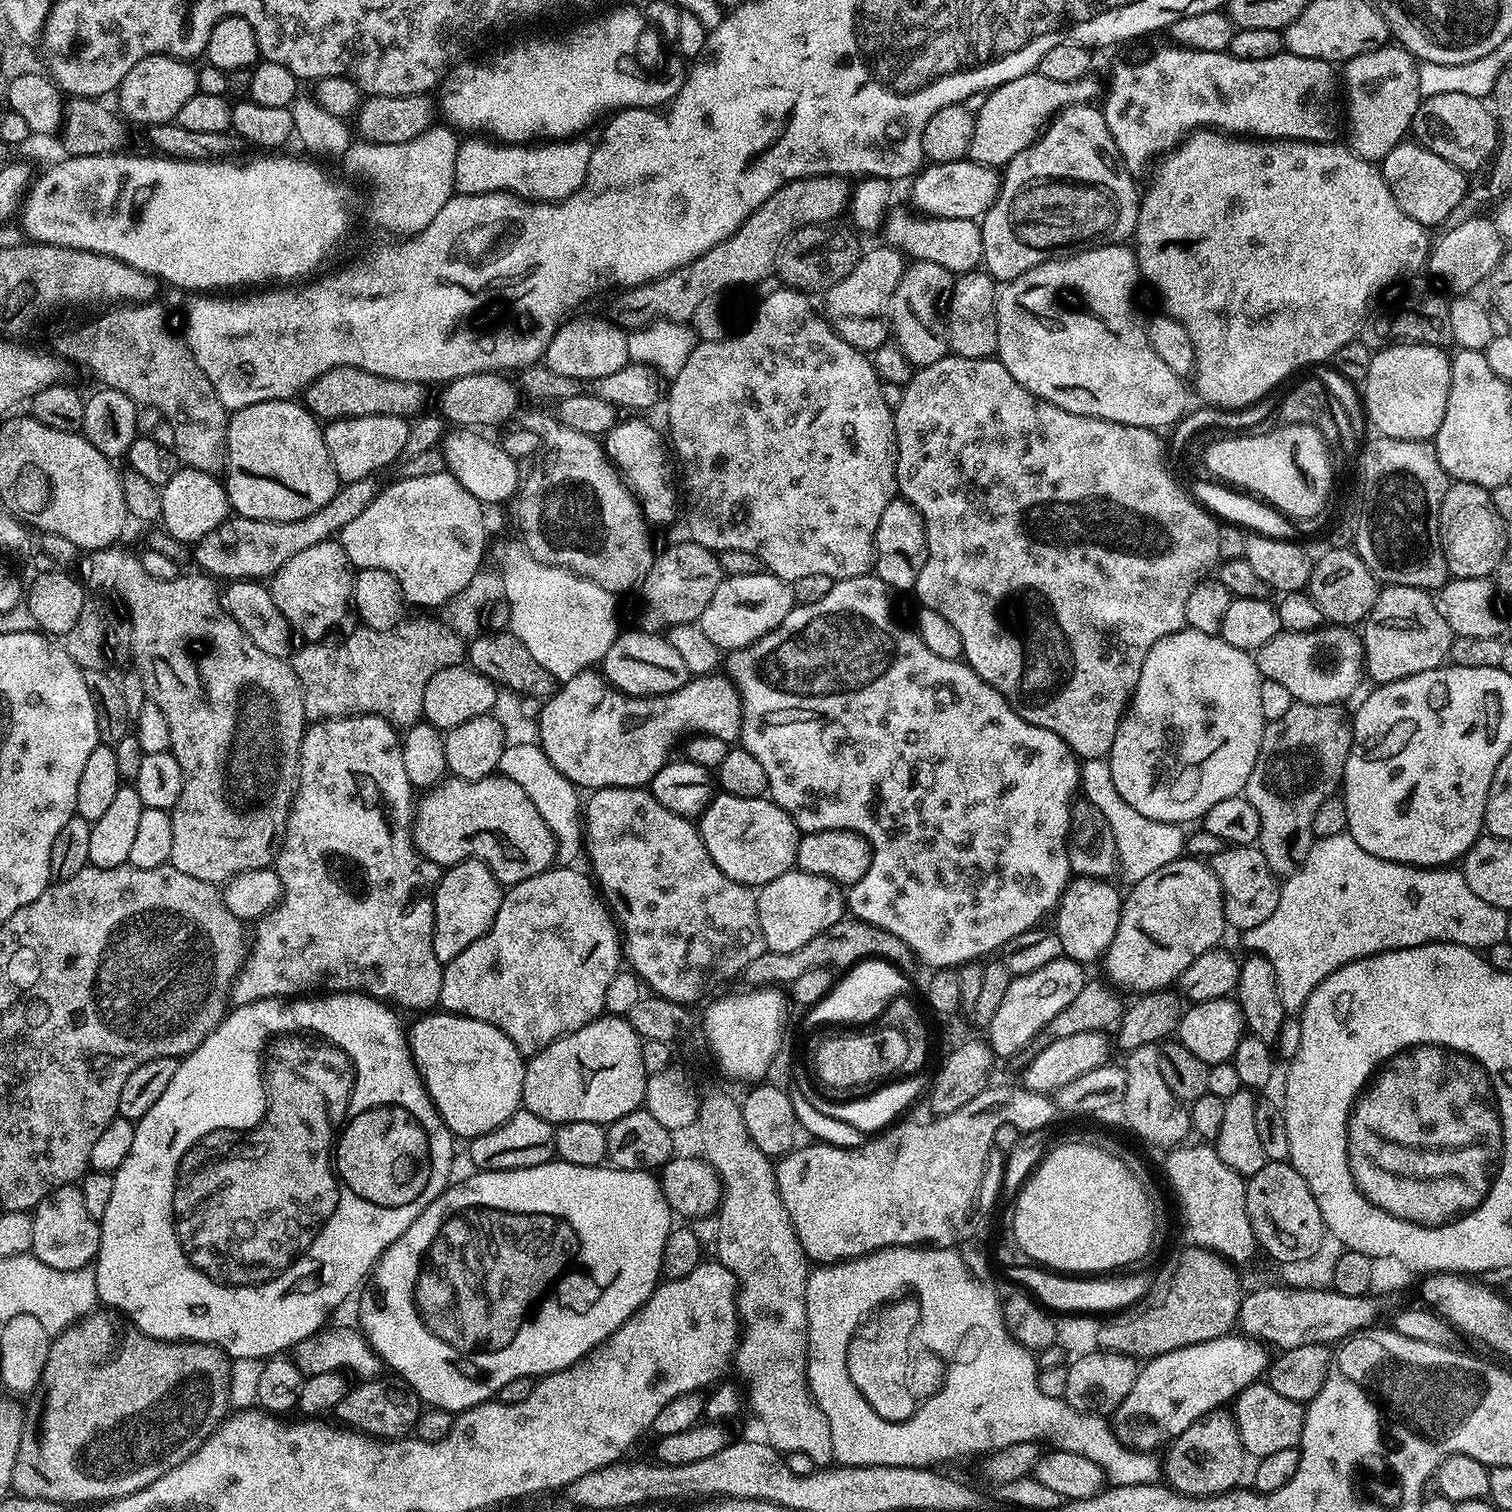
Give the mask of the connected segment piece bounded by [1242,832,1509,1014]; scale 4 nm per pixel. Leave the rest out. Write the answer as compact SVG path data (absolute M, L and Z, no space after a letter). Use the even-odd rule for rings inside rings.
M1347 832L1334 834L1333 836L1321 836L1313 839L1312 849L1306 854L1304 863L1296 869L1296 873L1287 877L1281 883L1278 906L1274 909L1274 914L1270 914L1270 918L1266 918L1266 922L1262 922L1262 926L1254 926L1249 932L1243 933L1242 940L1244 940L1248 950L1265 956L1274 966L1278 994L1282 998L1285 1013L1288 1014L1299 1013L1300 1009L1304 1007L1306 998L1331 972L1338 970L1343 964L1348 964L1351 960L1360 960L1363 956L1377 956L1379 952L1392 952L1396 948L1416 948L1420 944L1435 944L1437 942L1441 944L1461 944L1467 948L1487 950L1490 946L1505 940L1509 935L1508 924L1504 921L1505 909L1490 906L1490 902L1482 902L1482 898L1478 898L1478 894L1474 894L1474 890L1470 890L1470 886L1466 886L1463 871L1456 869L1455 872L1454 869L1455 867L1452 866L1417 868L1415 864L1399 864L1398 862L1383 860L1366 850L1362 850L1362 846L1358 846L1358 842L1354 842L1354 838L1349 836Z

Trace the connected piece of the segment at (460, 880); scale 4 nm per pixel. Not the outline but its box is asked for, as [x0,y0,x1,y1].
[432,860,503,965]

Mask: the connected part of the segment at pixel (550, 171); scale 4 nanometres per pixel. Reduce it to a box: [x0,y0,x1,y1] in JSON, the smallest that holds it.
[452,138,593,202]

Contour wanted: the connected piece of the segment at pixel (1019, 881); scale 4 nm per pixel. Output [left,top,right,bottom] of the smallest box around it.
[726,574,1080,970]

